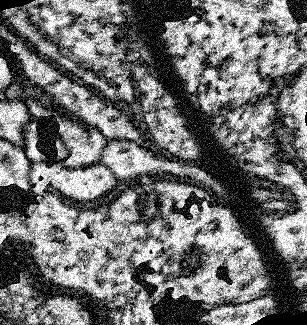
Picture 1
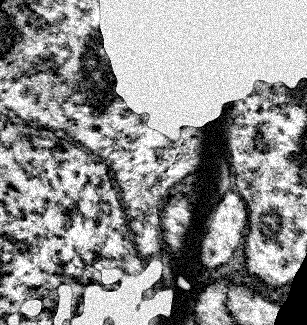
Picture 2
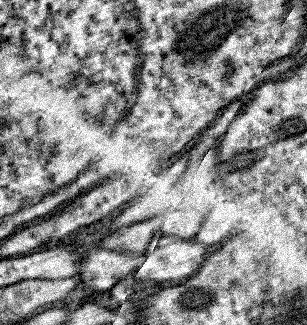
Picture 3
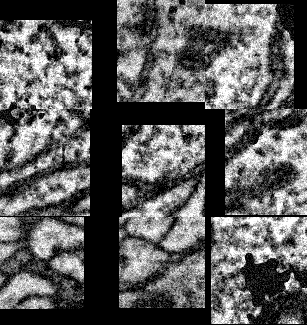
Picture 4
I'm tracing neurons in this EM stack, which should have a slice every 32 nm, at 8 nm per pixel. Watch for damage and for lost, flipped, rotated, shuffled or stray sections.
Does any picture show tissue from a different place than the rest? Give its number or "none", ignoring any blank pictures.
none

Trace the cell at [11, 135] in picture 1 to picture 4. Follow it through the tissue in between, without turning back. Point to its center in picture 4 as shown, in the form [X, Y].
[48, 237]

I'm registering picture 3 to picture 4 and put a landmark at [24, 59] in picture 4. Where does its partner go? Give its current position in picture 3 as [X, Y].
[33, 52]

